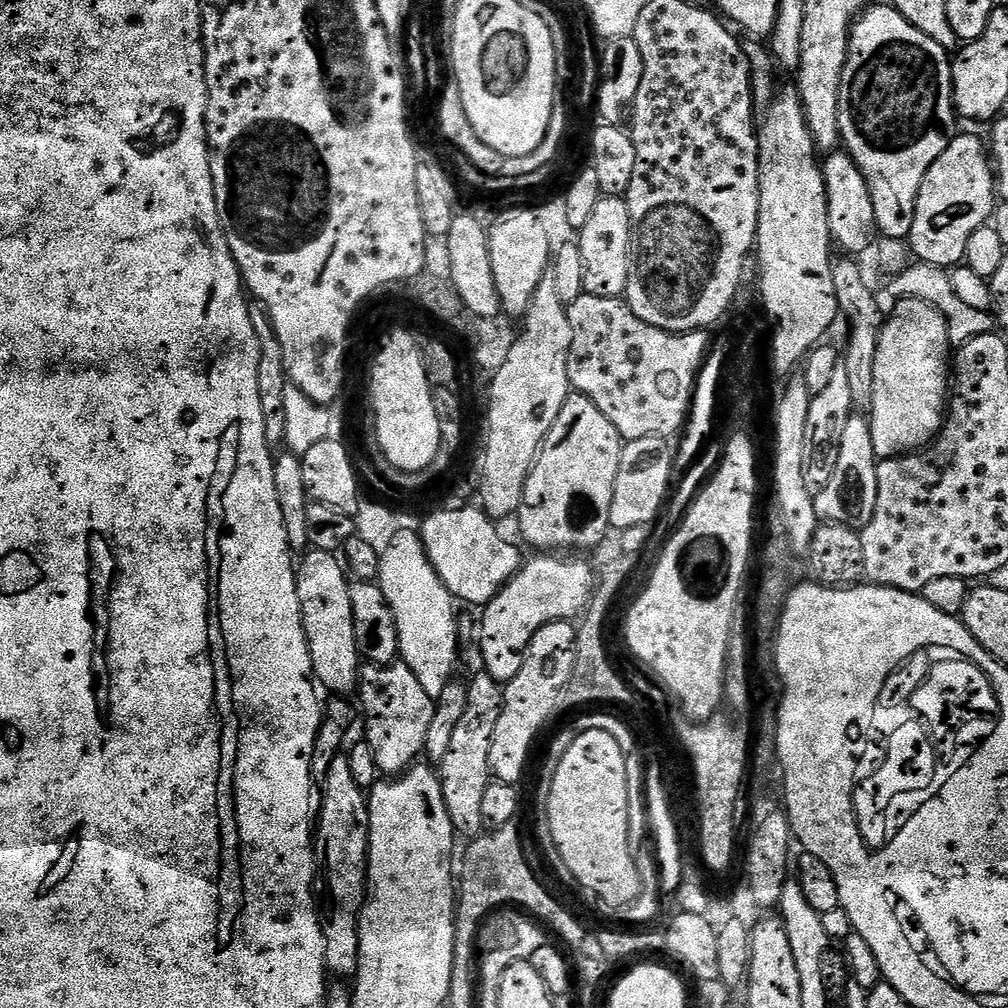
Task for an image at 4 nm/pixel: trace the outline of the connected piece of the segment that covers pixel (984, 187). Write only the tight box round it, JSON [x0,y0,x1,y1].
[907,135,998,270]

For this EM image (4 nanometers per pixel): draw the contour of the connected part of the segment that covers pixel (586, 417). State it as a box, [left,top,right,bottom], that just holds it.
[518,394,622,550]

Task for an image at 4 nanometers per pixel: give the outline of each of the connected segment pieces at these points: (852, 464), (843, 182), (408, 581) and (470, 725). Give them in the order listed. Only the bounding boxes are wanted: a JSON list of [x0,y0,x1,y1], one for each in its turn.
[[813,414,878,530],[823,150,878,254],[378,530,462,701],[438,671,504,821]]

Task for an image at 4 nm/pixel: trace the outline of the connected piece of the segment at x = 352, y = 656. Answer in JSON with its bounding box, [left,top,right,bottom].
[296,550,362,694]

